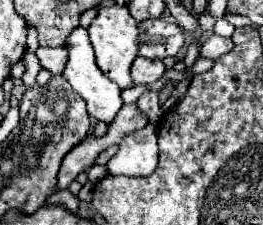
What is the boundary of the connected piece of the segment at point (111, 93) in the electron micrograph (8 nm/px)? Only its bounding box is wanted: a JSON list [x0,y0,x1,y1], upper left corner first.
[63,28,123,124]

